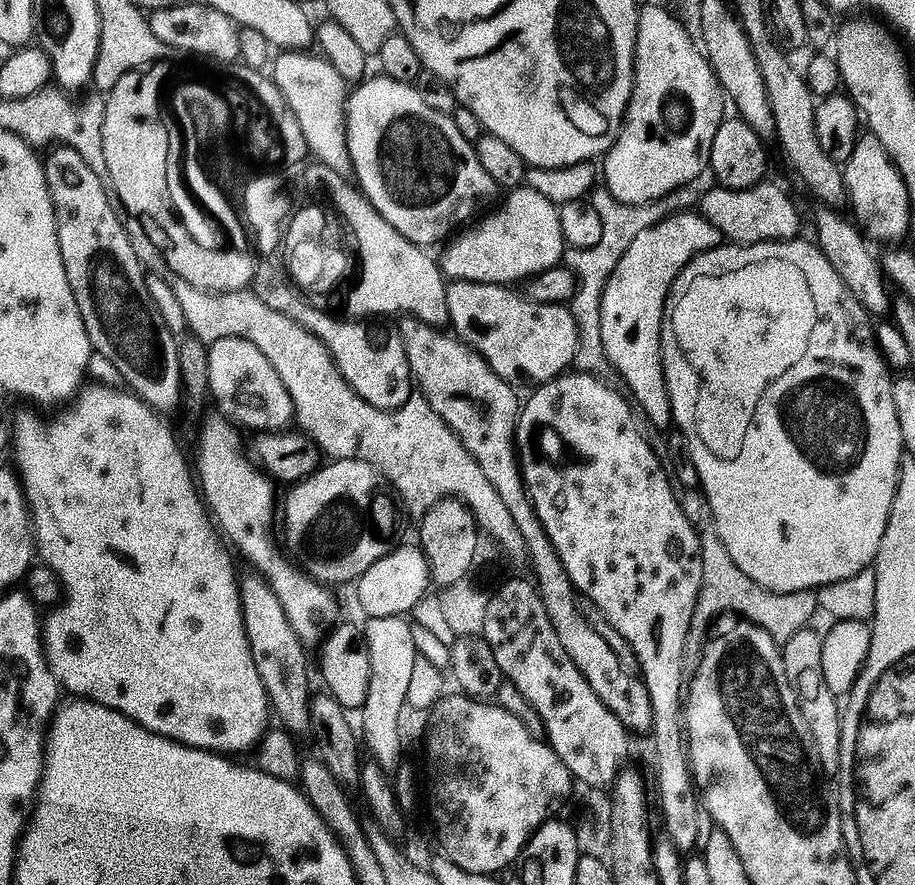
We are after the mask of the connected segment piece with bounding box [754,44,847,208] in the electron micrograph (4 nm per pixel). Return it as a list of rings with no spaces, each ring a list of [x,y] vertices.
[[[760,44],[760,52],[755,52],[759,68],[764,78],[767,94],[771,102],[775,122],[777,141],[784,148],[785,154],[792,162],[801,180],[825,207],[841,207],[847,201],[847,192],[843,169],[837,161],[830,159],[824,150],[817,134],[818,102],[808,85],[807,79],[792,66],[791,60],[774,44],[764,48]]]

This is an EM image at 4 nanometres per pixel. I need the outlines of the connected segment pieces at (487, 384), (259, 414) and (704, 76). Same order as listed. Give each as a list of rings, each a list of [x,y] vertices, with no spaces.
[[[415,318],[405,319],[403,323],[405,324],[399,325],[398,331],[400,337],[404,339],[406,358],[410,362],[410,366],[416,370],[420,368],[420,364],[428,364],[428,368],[422,369],[421,372],[419,369],[415,373],[414,380],[419,391],[429,402],[432,411],[437,413],[439,419],[449,426],[463,447],[482,467],[482,474],[486,475],[510,511],[510,516],[514,519],[518,532],[523,536],[525,549],[532,552],[532,549],[538,547],[540,542],[542,544],[547,541],[547,536],[533,509],[532,501],[528,499],[522,469],[519,465],[518,448],[515,444],[519,415],[522,411],[522,400],[519,400],[517,394],[519,391],[513,385],[500,380],[498,374],[494,374],[492,367],[451,331],[441,330],[431,324],[422,324]]]
[[[249,340],[219,341],[211,349],[208,372],[211,399],[216,399],[215,407],[233,424],[245,429],[257,428],[255,431],[261,434],[283,433],[284,427],[293,423],[296,407],[292,404],[292,396],[282,378],[278,378],[278,370],[270,366],[266,354],[262,354],[262,350]]]
[[[656,4],[649,8],[641,7],[639,14],[636,85],[632,87],[632,101],[628,103],[628,112],[624,115],[624,129],[616,139],[616,144],[602,160],[603,183],[609,194],[623,204],[649,204],[679,188],[695,185],[696,179],[703,172],[709,171],[708,159],[714,146],[714,138],[726,119],[726,95],[707,56],[698,47],[693,33],[681,21],[679,24],[666,9],[659,8]]]

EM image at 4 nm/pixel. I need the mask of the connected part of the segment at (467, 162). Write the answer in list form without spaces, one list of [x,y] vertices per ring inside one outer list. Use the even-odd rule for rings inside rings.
[[[376,74],[373,80],[353,87],[346,109],[346,131],[351,171],[354,176],[356,172],[355,183],[359,191],[376,207],[378,214],[382,214],[382,218],[402,234],[402,238],[419,244],[425,250],[431,249],[431,244],[443,245],[457,229],[469,223],[467,220],[475,212],[483,213],[483,208],[498,195],[494,178],[490,178],[490,174],[482,170],[482,162],[478,162],[474,144],[462,136],[452,116],[430,110],[413,85],[394,82],[389,76]]]

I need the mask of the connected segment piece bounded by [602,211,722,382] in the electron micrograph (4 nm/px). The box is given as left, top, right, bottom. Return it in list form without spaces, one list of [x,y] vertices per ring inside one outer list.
[[[695,211],[683,212],[677,216],[658,222],[658,226],[650,226],[650,230],[642,230],[638,238],[626,250],[622,262],[618,262],[618,270],[608,279],[608,289],[604,292],[602,302],[602,342],[606,346],[606,354],[612,359],[612,366],[627,380],[663,381],[664,361],[660,354],[660,330],[666,319],[668,293],[672,283],[679,278],[686,265],[695,260],[703,252],[721,247],[720,231]]]

